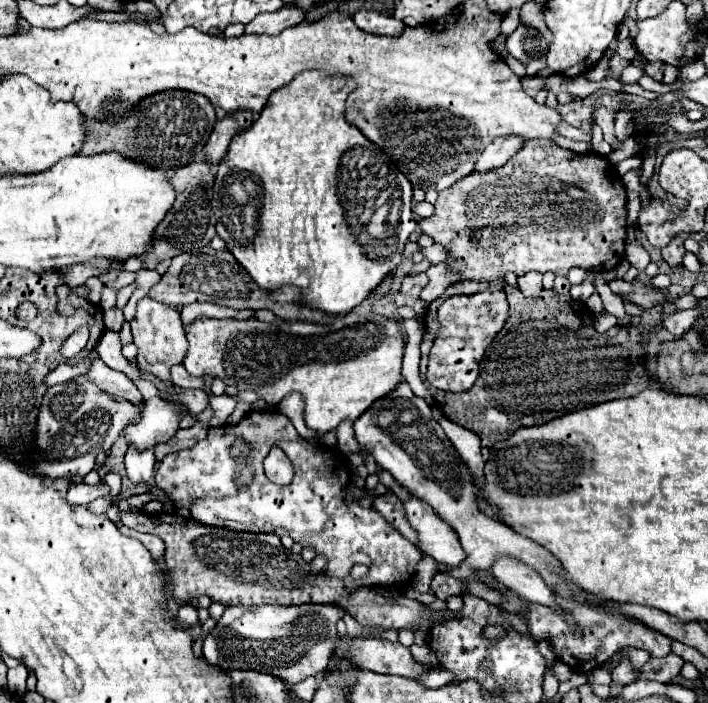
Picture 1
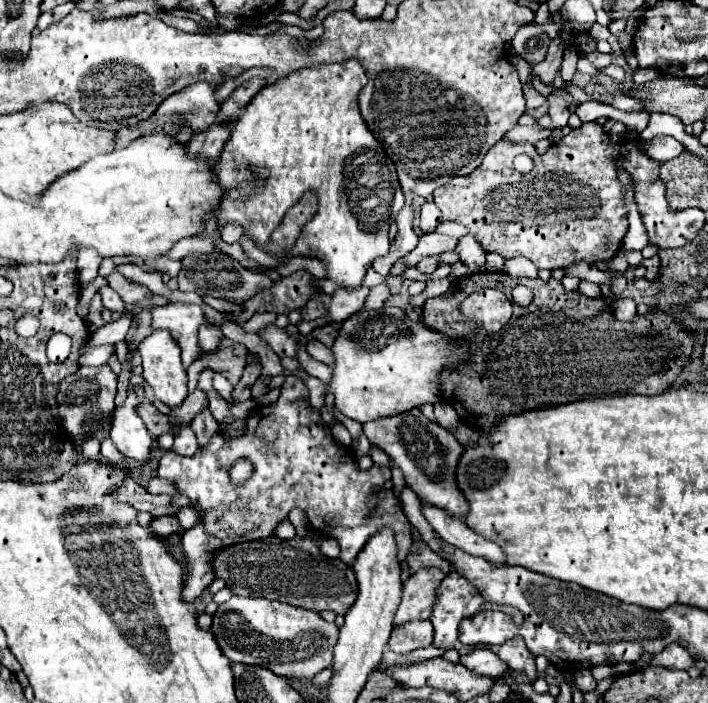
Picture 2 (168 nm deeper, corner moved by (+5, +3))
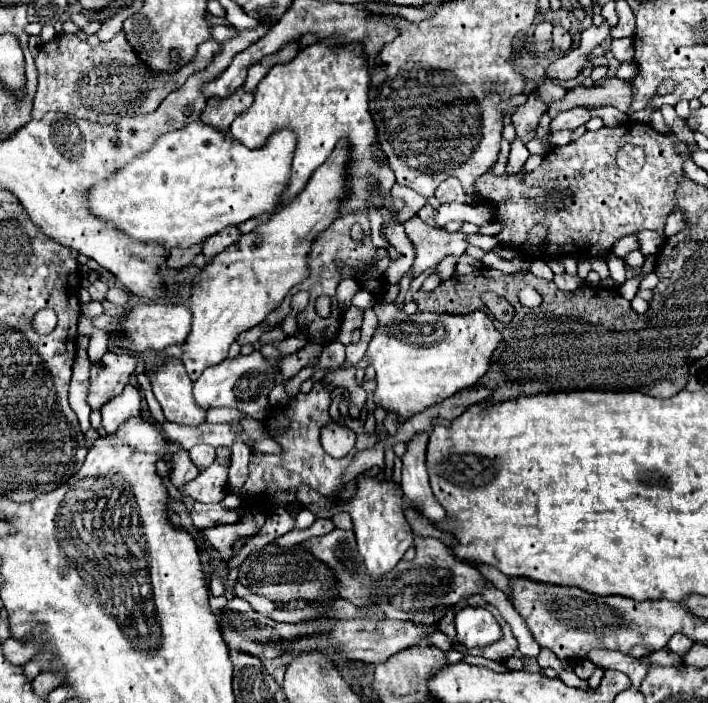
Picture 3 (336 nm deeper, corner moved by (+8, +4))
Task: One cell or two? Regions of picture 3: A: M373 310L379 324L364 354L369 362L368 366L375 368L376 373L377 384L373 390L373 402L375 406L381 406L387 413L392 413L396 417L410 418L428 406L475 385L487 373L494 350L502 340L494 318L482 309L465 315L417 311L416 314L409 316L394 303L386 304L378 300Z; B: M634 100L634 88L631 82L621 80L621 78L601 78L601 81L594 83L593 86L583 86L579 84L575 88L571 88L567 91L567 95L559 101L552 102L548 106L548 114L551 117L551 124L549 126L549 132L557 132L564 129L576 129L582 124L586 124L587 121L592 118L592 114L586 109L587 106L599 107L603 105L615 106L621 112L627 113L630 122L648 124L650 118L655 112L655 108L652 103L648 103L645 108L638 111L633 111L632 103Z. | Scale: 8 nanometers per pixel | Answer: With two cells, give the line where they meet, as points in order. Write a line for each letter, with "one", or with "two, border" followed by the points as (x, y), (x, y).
A: one
B: two, border (585, 107), (575, 106), (570, 109), (564, 109), (551, 118)

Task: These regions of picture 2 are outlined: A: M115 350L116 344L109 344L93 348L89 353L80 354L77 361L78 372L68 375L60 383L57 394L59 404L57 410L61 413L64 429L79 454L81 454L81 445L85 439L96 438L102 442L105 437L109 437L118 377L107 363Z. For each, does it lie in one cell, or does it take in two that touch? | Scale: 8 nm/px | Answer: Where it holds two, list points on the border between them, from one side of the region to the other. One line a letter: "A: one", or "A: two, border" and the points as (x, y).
A: two, border (106, 364), (83, 364), (79, 366)

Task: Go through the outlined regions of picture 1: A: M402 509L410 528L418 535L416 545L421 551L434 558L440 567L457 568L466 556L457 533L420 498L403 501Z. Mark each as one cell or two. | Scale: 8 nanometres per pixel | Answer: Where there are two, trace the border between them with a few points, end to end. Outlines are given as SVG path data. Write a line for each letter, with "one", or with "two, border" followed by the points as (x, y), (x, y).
A: one

